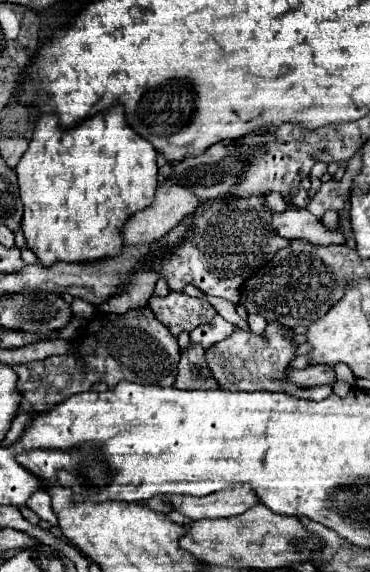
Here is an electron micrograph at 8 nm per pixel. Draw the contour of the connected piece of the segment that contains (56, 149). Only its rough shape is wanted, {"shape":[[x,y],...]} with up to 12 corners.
{"shape":[[123,108],[35,126],[17,176],[43,266],[119,256],[157,150]]}

